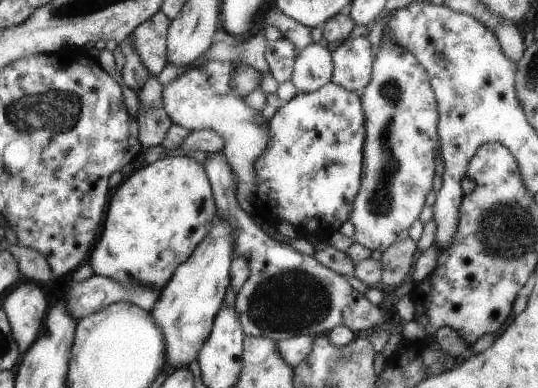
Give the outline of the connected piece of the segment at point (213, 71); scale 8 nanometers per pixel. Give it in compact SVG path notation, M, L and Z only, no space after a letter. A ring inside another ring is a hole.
M208 60L201 66L189 68L163 85L163 108L174 124L186 127L188 131L212 129L224 139L224 155L234 173L238 175L237 200L240 207L251 215L256 213L256 173L254 161L266 153L272 141L269 113L253 109L230 89L234 62Z

